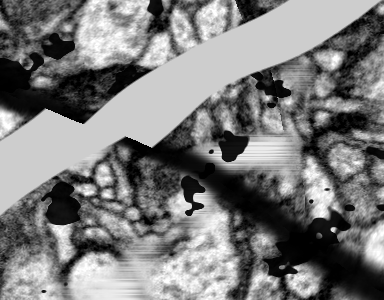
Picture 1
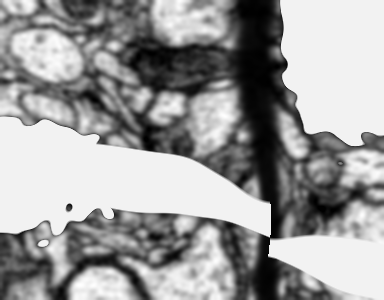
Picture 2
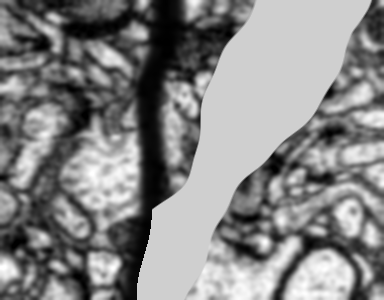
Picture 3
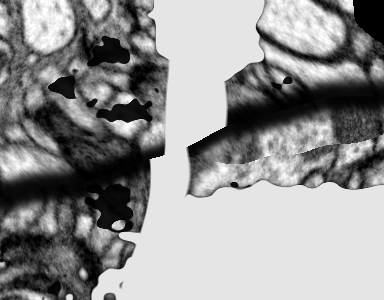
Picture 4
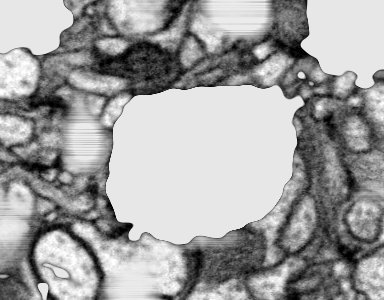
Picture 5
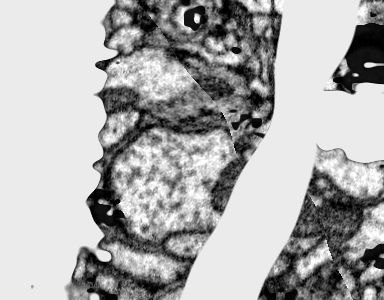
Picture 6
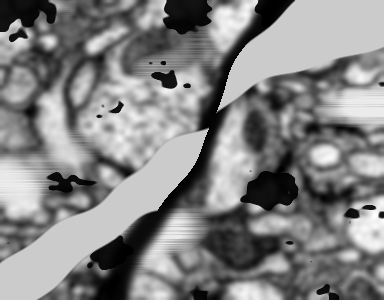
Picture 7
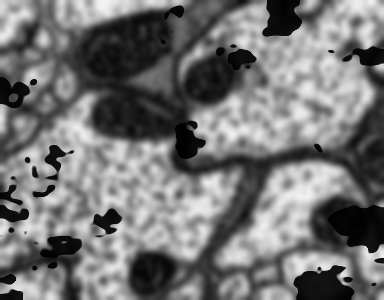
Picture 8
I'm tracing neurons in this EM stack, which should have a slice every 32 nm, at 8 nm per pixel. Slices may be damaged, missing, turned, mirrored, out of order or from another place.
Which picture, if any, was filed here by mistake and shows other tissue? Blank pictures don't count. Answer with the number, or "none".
8

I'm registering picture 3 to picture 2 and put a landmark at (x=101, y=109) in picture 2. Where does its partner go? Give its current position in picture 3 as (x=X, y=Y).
(x=318, y=144)

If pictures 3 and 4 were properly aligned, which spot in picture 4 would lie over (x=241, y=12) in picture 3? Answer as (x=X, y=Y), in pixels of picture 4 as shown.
(x=12, y=111)

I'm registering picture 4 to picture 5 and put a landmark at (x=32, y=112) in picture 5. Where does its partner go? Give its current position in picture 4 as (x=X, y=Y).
(x=87, y=27)

